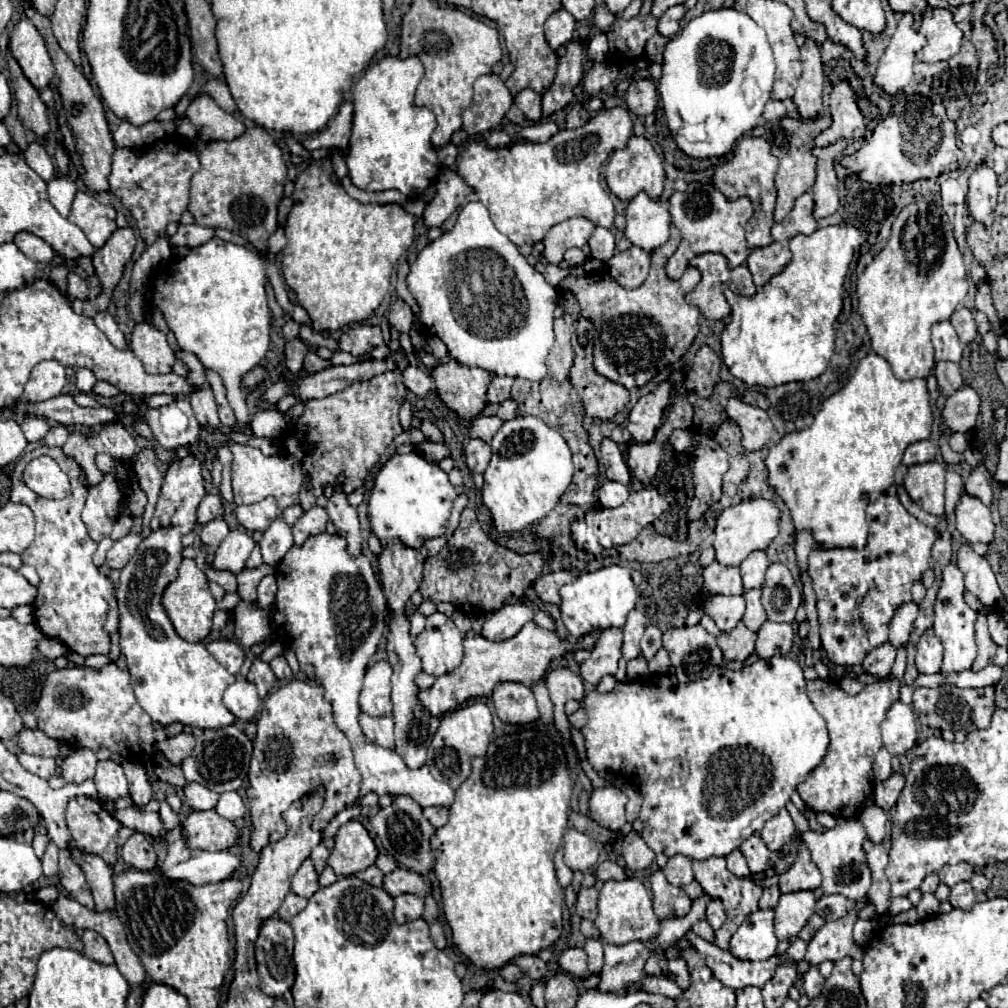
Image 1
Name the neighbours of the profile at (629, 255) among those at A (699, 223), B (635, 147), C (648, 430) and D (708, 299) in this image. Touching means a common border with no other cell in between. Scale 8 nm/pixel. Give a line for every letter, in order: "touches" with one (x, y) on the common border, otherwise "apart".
A: apart
B: apart
C: apart
D: apart

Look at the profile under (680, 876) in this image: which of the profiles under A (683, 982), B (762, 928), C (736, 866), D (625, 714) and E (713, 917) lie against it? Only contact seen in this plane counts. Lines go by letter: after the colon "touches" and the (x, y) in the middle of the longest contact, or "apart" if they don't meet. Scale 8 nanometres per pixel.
A: apart
B: apart
C: apart
D: touches (681, 854)
E: apart

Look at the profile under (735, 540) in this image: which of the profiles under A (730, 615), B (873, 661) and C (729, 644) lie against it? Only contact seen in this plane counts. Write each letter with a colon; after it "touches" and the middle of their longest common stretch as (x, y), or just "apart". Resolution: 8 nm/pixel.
A: apart
B: apart
C: apart

